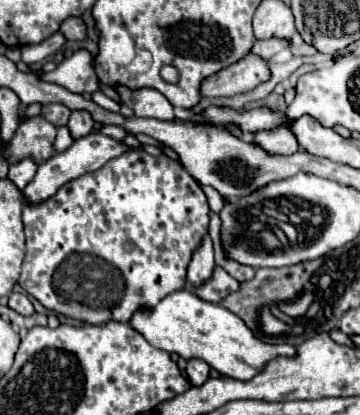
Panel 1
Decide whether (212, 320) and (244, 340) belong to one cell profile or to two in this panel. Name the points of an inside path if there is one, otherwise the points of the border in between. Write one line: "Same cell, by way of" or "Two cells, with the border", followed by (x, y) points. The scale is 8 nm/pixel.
Same cell, by way of (221, 327), (231, 333)

